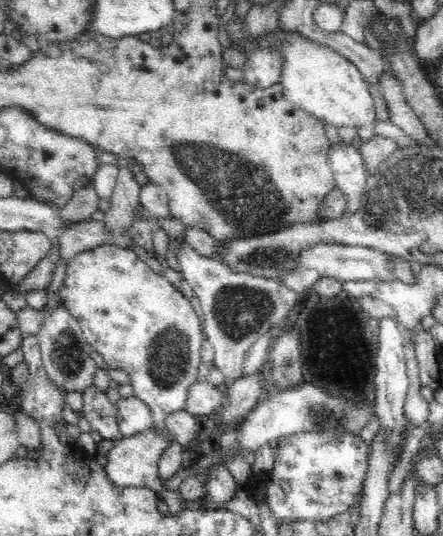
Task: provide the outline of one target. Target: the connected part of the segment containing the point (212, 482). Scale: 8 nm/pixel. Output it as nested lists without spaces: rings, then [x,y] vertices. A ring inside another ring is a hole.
[[[212,466],[209,467],[206,486],[207,493],[204,501],[209,509],[222,508],[228,500],[234,498],[234,493],[239,488],[225,466],[216,466],[216,469],[212,469]]]

